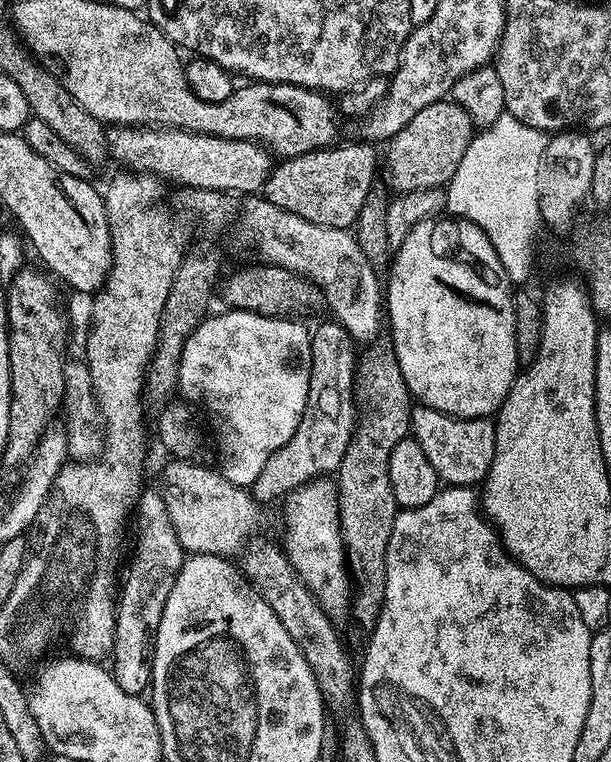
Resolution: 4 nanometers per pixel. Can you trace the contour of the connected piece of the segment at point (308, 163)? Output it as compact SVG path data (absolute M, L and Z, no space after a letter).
M355 142L319 148L317 152L307 152L301 156L289 156L281 159L268 175L268 181L262 189L263 199L274 206L286 210L290 214L298 214L298 218L306 218L306 222L314 222L331 228L351 229L356 223L358 214L368 196L373 195L372 183L376 180L376 148L372 142Z

